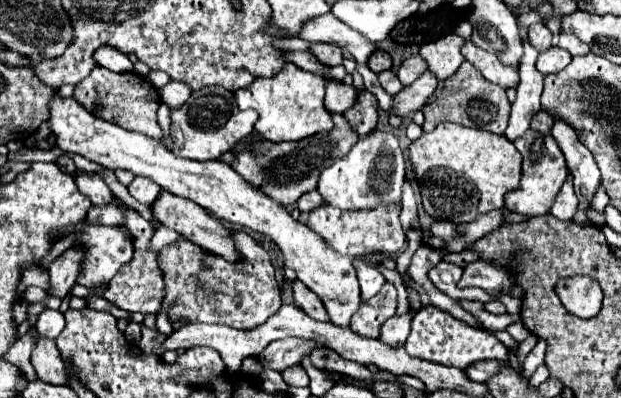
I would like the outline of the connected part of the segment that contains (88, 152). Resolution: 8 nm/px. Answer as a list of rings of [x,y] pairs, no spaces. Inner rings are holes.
[[[57,95],[51,101],[49,121],[51,121],[51,131],[57,135],[57,147],[61,147],[63,151],[79,153],[89,161],[109,167],[113,171],[125,169],[125,171],[131,171],[133,175],[149,177],[161,189],[195,201],[203,209],[211,211],[217,219],[225,219],[229,223],[237,223],[271,237],[279,245],[285,257],[285,267],[295,271],[297,279],[303,281],[321,299],[321,303],[329,313],[331,323],[337,327],[349,327],[351,317],[357,313],[361,305],[361,287],[359,287],[355,269],[351,265],[351,259],[331,251],[323,243],[323,239],[315,237],[315,233],[307,225],[295,221],[283,205],[275,203],[273,199],[269,199],[267,195],[251,187],[227,163],[217,159],[199,163],[193,159],[175,157],[163,141],[141,135],[137,131],[127,131],[109,121],[103,121],[91,115],[73,97],[61,99]]]

